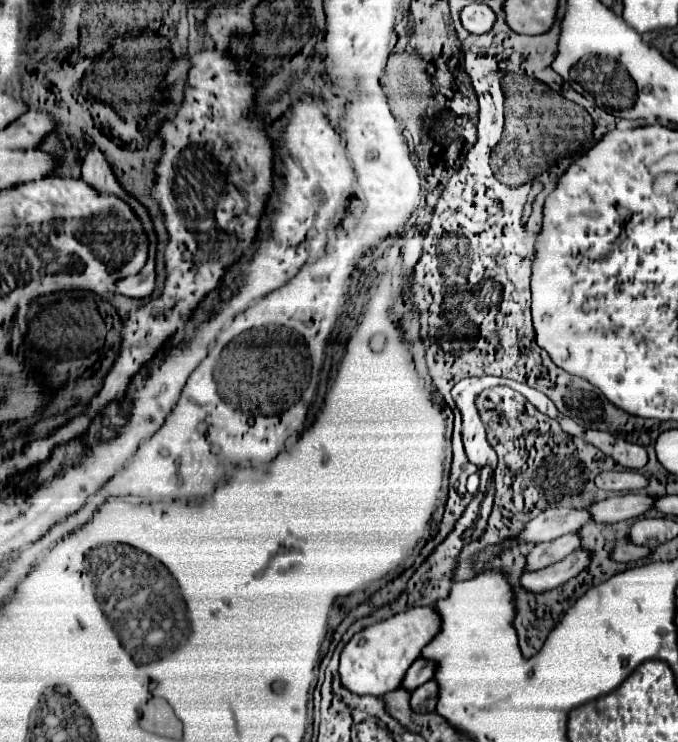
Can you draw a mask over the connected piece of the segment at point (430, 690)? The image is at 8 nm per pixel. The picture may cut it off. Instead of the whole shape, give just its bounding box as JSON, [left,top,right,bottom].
[411,679,439,713]

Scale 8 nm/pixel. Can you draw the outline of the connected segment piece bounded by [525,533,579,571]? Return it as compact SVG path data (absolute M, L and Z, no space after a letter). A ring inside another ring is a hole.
M577 533L561 535L559 539L553 539L553 541L547 541L547 543L537 543L527 553L525 571L539 571L543 567L549 567L549 565L565 559L577 547L579 547L579 535Z

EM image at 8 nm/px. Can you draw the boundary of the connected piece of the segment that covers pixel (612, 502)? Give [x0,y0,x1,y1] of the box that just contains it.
[587,493,653,523]

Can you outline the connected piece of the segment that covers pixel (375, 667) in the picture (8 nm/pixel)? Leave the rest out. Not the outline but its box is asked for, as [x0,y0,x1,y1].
[339,607,439,697]

